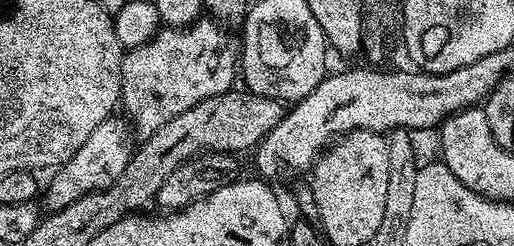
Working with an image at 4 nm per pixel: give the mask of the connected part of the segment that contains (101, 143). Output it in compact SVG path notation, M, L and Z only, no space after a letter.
M113 116L102 124L98 124L98 128L94 128L94 132L90 132L86 144L82 144L82 148L78 148L78 152L74 152L74 156L59 167L53 173L56 175L46 182L42 190L42 202L44 198L43 205L45 207L48 205L49 211L55 212L66 208L70 204L74 204L74 200L78 200L88 193L107 190L118 179L118 176L122 176L127 162L131 160L134 146L133 143L128 143L129 123L123 117L121 118Z

